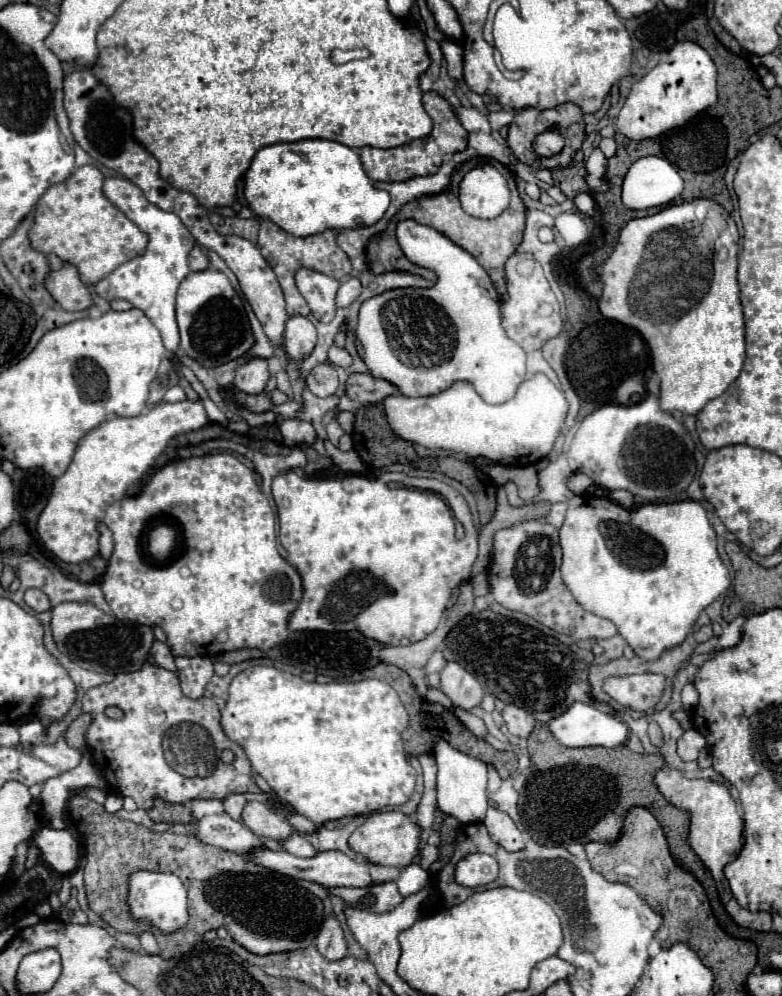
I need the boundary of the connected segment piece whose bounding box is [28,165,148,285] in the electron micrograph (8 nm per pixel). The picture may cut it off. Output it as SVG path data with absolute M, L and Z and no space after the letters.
M82 165L64 183L52 185L36 203L34 225L28 233L30 245L44 255L56 255L78 269L80 279L88 285L98 283L118 265L142 255L148 245L142 233L102 191L104 175L94 165Z

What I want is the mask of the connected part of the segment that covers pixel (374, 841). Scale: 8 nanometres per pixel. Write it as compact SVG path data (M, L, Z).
M386 811L386 813L372 813L366 823L362 823L348 839L348 845L352 851L364 855L368 863L374 865L390 865L404 869L412 863L418 845L420 845L420 827L404 813L398 811Z

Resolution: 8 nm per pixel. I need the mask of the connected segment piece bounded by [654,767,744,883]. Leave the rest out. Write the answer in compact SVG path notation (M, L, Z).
M662 767L656 773L654 783L658 791L666 797L666 801L690 813L690 835L688 835L690 847L702 859L702 863L710 869L714 881L716 883L724 881L722 869L740 853L742 831L744 831L742 817L738 813L736 801L732 799L728 787L724 783L716 783L708 779L680 779L680 773L670 767Z

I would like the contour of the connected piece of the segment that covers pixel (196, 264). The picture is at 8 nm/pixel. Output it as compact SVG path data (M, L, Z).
M194 245L194 249L190 251L190 269L202 271L202 269L208 269L208 267L210 267L210 261L208 261L206 251L200 245Z

